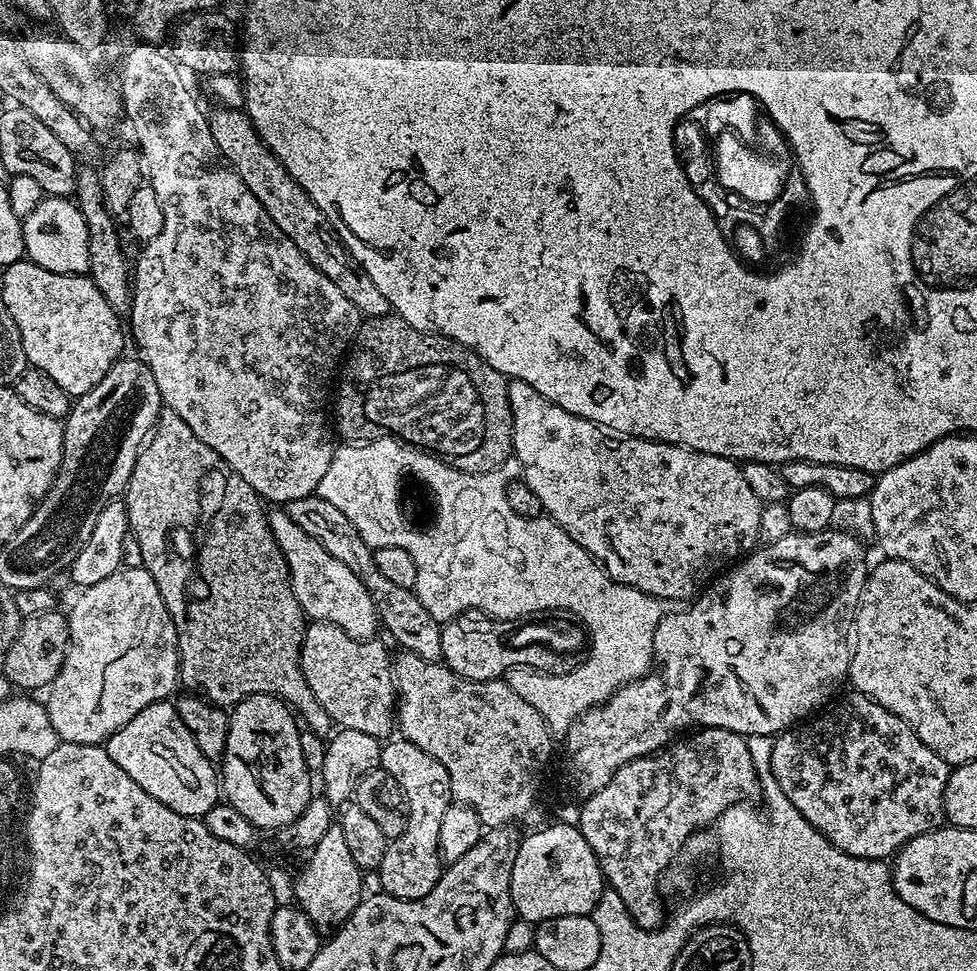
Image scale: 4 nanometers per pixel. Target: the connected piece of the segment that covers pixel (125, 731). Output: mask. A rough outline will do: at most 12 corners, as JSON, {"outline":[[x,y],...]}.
{"outline":[[175,703],[138,710],[108,739],[150,798],[203,818],[217,765]]}

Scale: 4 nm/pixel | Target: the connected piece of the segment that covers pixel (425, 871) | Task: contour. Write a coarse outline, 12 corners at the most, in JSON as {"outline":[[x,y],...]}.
{"outline":[[403,738],[381,747],[406,830],[378,869],[383,895],[426,898],[442,871],[438,830],[453,803],[438,758]]}

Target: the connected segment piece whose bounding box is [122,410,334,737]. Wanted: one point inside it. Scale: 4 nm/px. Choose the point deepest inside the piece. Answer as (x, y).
(205, 538)

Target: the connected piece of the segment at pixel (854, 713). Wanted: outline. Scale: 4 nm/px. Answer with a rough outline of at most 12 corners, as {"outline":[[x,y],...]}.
{"outline":[[849,693],[773,739],[835,848],[887,861],[945,823],[950,766]]}

